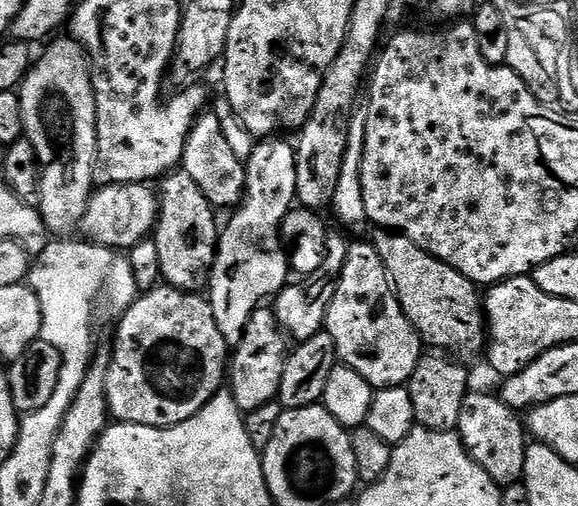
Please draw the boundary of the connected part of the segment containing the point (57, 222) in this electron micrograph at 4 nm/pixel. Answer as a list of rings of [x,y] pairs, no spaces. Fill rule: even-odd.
[[[74,39],[52,40],[43,54],[38,54],[33,68],[19,86],[23,131],[26,140],[33,143],[42,166],[39,178],[39,214],[51,235],[71,235],[83,224],[83,216],[93,192],[95,179],[95,157],[97,151],[97,99],[91,82],[91,63],[86,49]],[[56,93],[67,104],[71,116],[71,149],[75,152],[75,162],[71,173],[63,165],[47,165],[55,157],[55,149],[47,138],[47,125],[43,122],[43,104]]]

